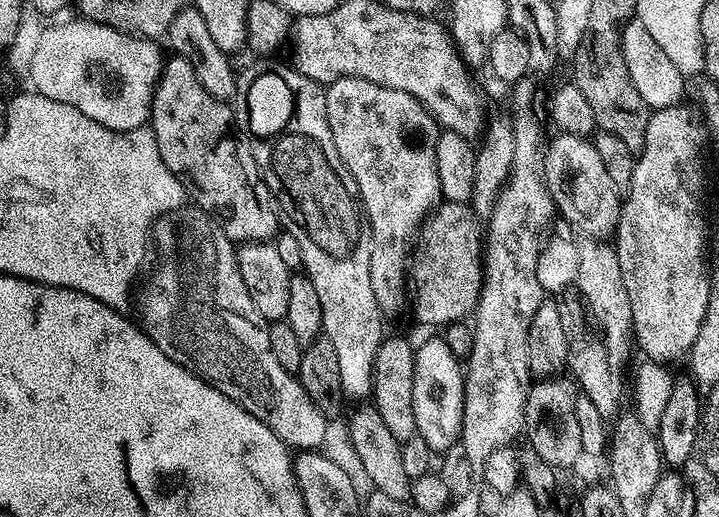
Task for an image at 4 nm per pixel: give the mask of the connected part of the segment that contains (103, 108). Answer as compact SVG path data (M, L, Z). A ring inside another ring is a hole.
M75 18L65 24L45 27L38 52L34 55L30 80L36 84L35 91L46 98L54 98L66 106L74 106L86 118L98 122L115 132L129 132L145 127L152 114L152 96L156 83L160 81L162 55L159 43L135 34L119 32L109 24L95 24L93 20Z

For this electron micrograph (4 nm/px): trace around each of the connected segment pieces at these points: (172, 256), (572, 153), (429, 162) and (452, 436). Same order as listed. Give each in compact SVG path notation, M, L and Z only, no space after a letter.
M199 206L177 208L171 213L171 220L172 224L160 222L154 229L155 243L160 243L161 264L148 284L144 305L140 308L139 319L144 331L162 350L162 354L195 376L200 376L207 384L213 384L222 394L226 394L226 398L238 402L238 406L270 426L270 430L274 430L276 437L283 440L289 449L319 449L320 443L328 436L329 417L323 416L318 406L310 402L299 379L282 368L271 350L269 325L254 306L254 298L250 298L246 282L242 282L234 242L225 234L224 227L214 222L213 217Z
M556 134L552 145L546 148L544 183L552 196L555 211L564 215L574 227L600 236L603 232L611 233L619 224L622 196L610 174L606 174L606 166L602 166L602 158L598 158L598 150L591 139Z
M340 76L333 84L327 85L326 118L330 122L330 134L334 134L334 146L338 146L338 158L346 162L346 170L350 170L354 182L358 182L364 213L372 227L370 286L374 286L377 300L387 302L399 294L403 284L405 287L404 263L408 256L410 260L408 243L413 242L441 195L440 179L436 177L436 117L402 90L378 86L357 76Z
M442 338L428 340L415 349L414 422L419 436L434 450L447 450L461 439L465 369Z

